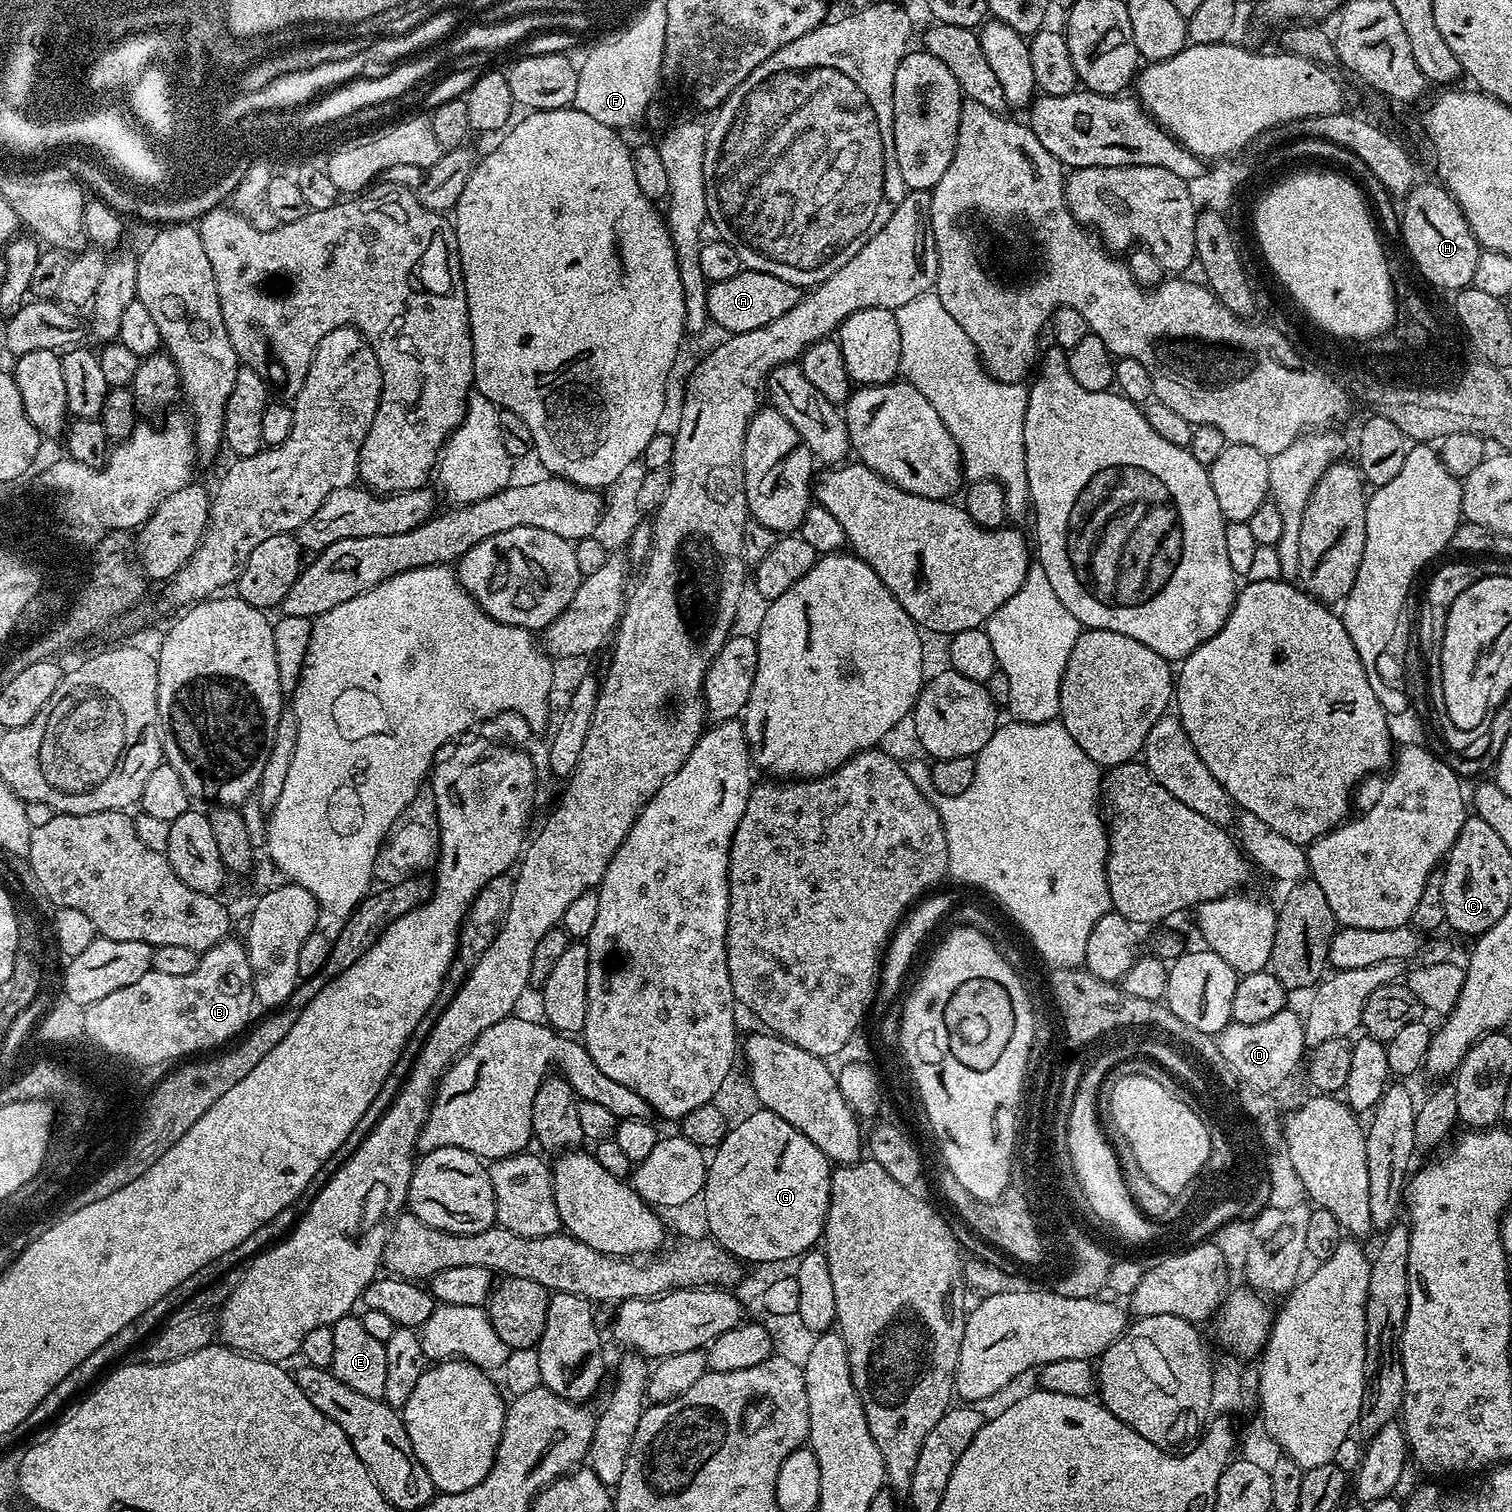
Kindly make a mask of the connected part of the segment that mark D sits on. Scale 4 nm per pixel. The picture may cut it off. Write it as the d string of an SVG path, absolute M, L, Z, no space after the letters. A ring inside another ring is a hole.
M1285 1010L1274 1014L1274 1018L1266 1018L1266 1022L1238 1024L1229 1022L1218 1034L1221 1056L1232 1069L1237 1079L1245 1080L1268 1089L1271 1085L1275 1090L1287 1082L1292 1071L1306 1056L1304 1038L1304 1020L1298 1011Z

